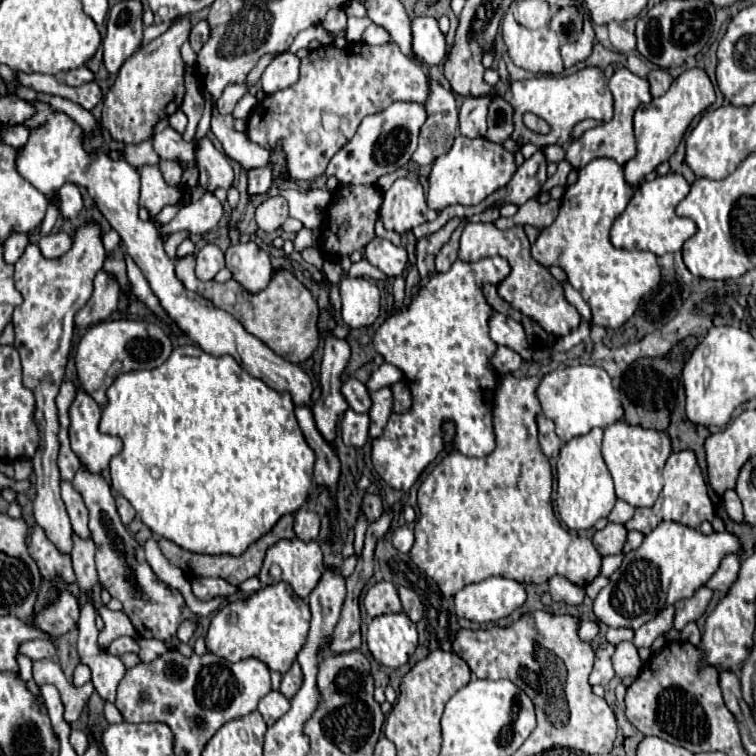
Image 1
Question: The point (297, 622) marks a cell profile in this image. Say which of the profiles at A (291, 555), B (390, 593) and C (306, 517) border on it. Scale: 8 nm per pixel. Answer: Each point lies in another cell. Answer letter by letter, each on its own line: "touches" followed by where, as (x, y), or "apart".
A: touches (293, 590)
B: apart
C: apart

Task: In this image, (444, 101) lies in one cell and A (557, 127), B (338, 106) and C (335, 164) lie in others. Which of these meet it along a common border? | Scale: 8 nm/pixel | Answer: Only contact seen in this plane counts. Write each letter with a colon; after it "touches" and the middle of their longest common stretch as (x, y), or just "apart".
A: apart
B: touches (429, 92)
C: touches (419, 131)

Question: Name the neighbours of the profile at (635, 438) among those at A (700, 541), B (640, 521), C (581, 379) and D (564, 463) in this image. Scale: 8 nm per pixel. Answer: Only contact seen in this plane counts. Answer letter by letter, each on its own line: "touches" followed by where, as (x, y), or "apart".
A: apart
B: touches (662, 485)
C: touches (613, 422)
D: touches (611, 477)

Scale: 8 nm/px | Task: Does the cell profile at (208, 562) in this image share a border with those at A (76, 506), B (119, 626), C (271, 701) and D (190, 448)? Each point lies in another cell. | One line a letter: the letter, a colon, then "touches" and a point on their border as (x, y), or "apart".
A: apart
B: apart
C: apart
D: touches (224, 553)

